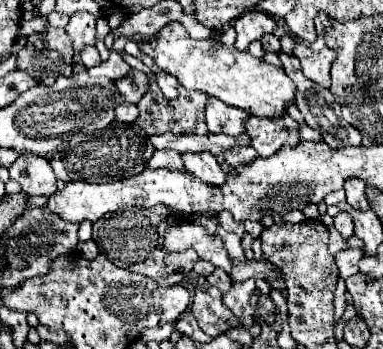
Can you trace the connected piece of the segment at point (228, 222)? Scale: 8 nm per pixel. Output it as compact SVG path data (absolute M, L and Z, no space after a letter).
M228 211L220 213L218 217L220 217L220 223L222 223L222 227L224 227L226 231L236 233L238 237L242 237L242 235L244 235L244 225L242 225L242 223L236 223L236 221L234 221L234 217L232 217Z

